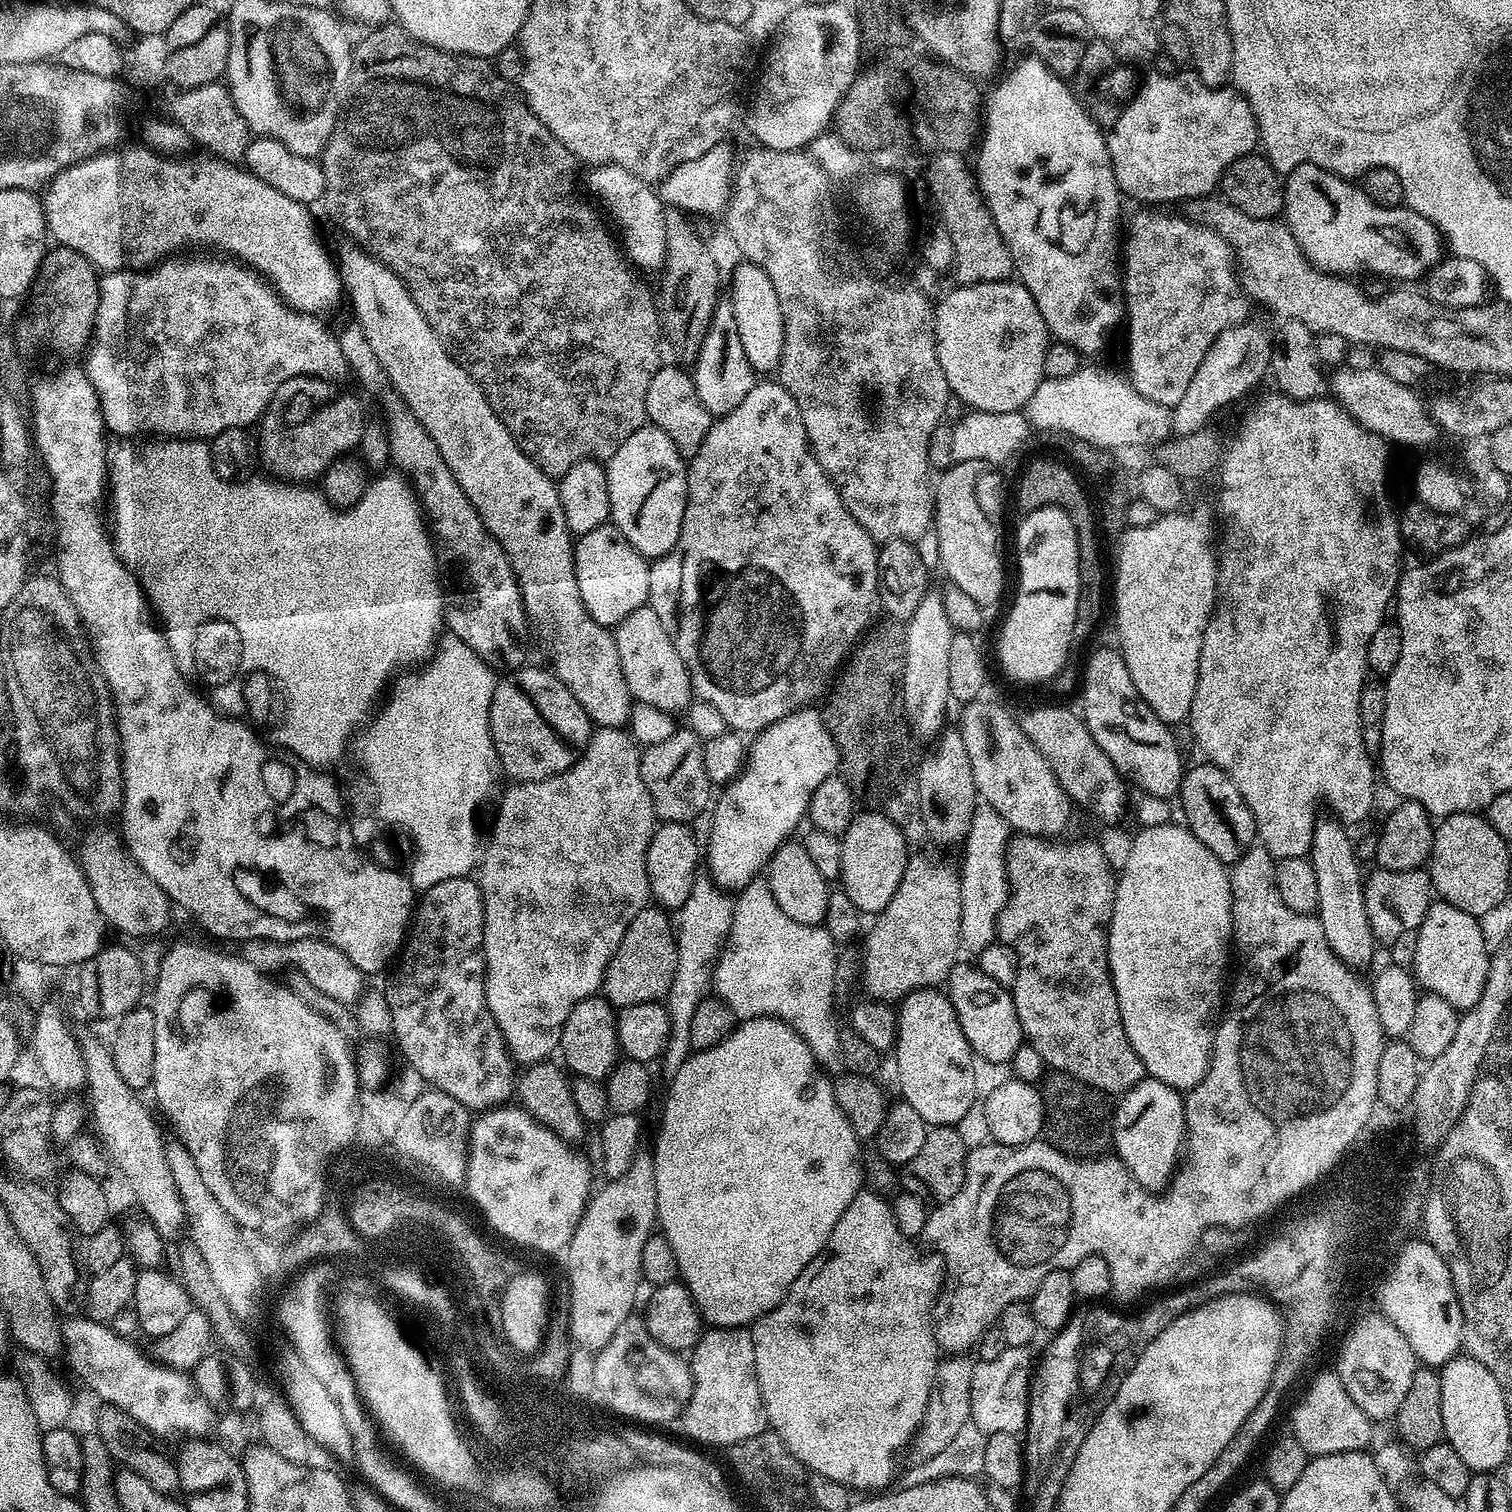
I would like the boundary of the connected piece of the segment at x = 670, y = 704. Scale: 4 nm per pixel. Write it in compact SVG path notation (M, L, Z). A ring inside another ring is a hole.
M651 606L639 608L616 625L614 635L618 659L622 662L622 674L633 701L658 706L658 710L663 712L683 713L694 700L692 683L682 658L678 658L678 650L674 650L674 642L666 626L662 626L662 618L654 614Z

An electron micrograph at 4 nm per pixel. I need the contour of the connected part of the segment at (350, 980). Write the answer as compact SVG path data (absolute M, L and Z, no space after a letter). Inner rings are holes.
M317 937L310 939L298 939L289 941L273 941L262 939L245 940L240 946L240 955L244 960L250 962L252 966L260 972L276 974L276 971L296 968L304 973L308 981L327 996L346 1005L355 1005L365 993L364 980L365 973L362 973L346 954L332 944L325 943Z

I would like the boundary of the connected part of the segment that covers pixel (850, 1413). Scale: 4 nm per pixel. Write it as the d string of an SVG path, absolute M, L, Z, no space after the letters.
M862 1190L854 1198L854 1202L846 1206L826 1246L808 1263L806 1270L798 1274L798 1278L792 1283L782 1302L755 1321L750 1328L754 1342L754 1366L758 1378L758 1390L762 1394L764 1413L768 1415L768 1428L780 1436L790 1453L801 1461L809 1473L834 1478L834 1482L842 1482L850 1490L856 1490L860 1480L873 1480L874 1483L880 1484L883 1480L895 1478L896 1455L913 1443L914 1437L923 1425L932 1379L942 1356L940 1343L936 1340L934 1309L942 1291L942 1281L946 1276L944 1257L939 1254L923 1256L912 1244L915 1243L910 1237L902 1234L902 1230L898 1230L898 1222L894 1222L891 1203L885 1197Z

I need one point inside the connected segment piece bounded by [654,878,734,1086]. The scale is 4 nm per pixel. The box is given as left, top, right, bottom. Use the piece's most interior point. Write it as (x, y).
(702, 923)

